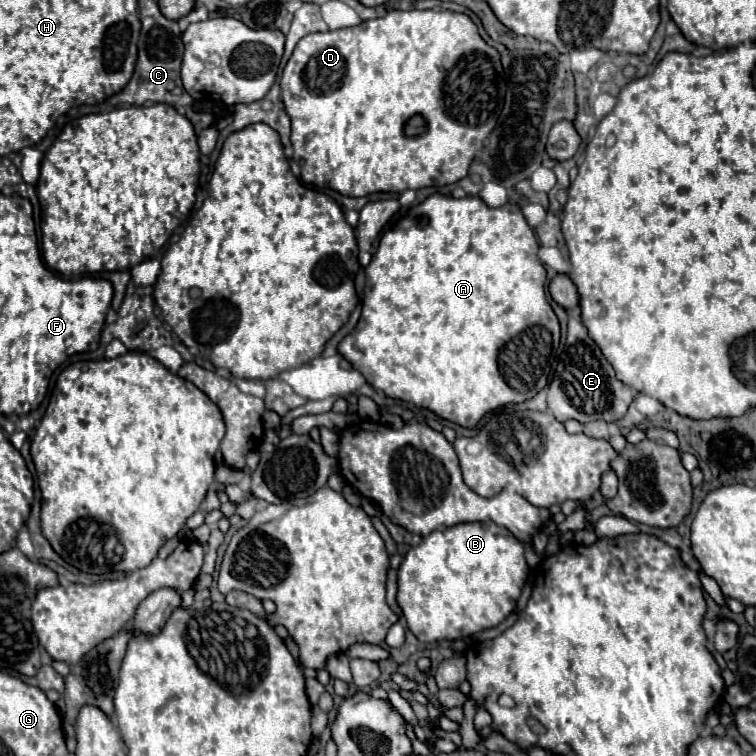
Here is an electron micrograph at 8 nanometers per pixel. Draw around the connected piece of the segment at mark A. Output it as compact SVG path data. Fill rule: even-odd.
M433 194L425 202L411 206L407 214L399 218L399 222L389 228L379 242L377 254L373 254L369 266L365 268L365 300L363 300L363 312L361 312L361 326L353 332L347 334L337 350L339 354L351 362L365 380L385 392L385 396L411 402L419 408L431 410L437 416L455 422L465 428L475 428L479 420L497 408L503 408L507 404L521 404L525 400L531 400L539 390L545 388L547 384L547 374L549 374L549 364L547 358L553 352L555 346L559 346L559 320L547 302L545 296L545 268L537 258L539 242L535 238L535 232L531 226L525 222L519 206L513 202L507 202L505 206L499 208L489 208L479 196L465 196L461 200L455 200L451 196L441 196Z

